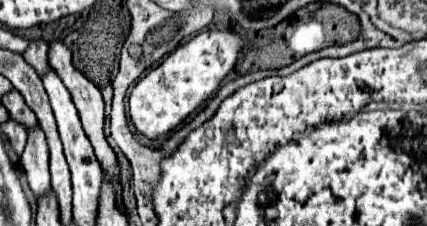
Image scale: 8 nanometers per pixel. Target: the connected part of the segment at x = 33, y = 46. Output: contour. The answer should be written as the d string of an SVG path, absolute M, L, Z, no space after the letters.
M31 41L29 47L27 47L27 51L25 51L25 55L23 55L25 61L37 71L39 77L45 75L45 71L51 69L47 53L49 53L49 45L45 41Z

